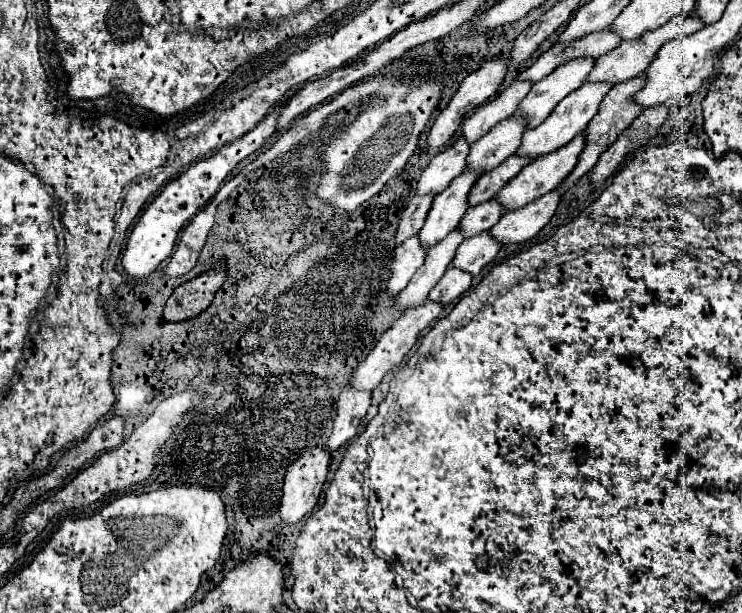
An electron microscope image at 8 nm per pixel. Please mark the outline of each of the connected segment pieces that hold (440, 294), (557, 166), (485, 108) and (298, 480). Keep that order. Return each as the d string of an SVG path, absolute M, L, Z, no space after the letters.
M448 267L444 277L434 285L434 289L430 291L430 299L432 301L440 301L440 303L450 303L458 297L462 297L472 285L472 275L456 269L456 267Z
M584 131L578 133L576 139L572 139L568 145L556 149L554 153L546 153L546 155L540 155L536 157L528 167L524 167L524 171L520 171L506 187L502 187L502 191L496 195L496 199L508 209L518 209L518 207L524 207L526 203L534 201L536 197L560 187L564 183L564 179L568 177L568 173L572 173L572 167L576 167L576 161L580 159L580 153L584 151Z
M514 81L508 89L500 91L492 101L484 103L476 113L472 113L462 125L462 135L468 139L468 143L478 141L496 123L512 117L518 111L522 97L526 97L530 89L532 81Z
M322 447L304 449L304 453L296 461L292 461L292 465L286 469L286 475L284 475L282 501L280 501L280 517L286 523L298 523L318 505L318 497L330 473L330 465L332 465L332 453Z

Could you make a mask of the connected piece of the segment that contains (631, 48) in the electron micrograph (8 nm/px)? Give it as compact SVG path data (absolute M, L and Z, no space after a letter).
M688 15L688 17L674 17L672 21L668 21L668 25L654 29L652 33L646 33L644 37L640 37L640 41L622 41L616 49L612 49L610 53L606 53L604 57L596 59L596 65L588 77L588 81L610 81L610 83L622 83L628 81L632 77L644 75L648 65L652 63L652 57L656 57L660 45L668 43L674 37L684 37L684 35L692 35L696 31L700 31L704 27L704 21L696 15Z

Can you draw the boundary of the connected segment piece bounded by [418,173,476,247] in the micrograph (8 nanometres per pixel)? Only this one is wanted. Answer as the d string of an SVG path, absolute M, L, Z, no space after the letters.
M462 173L448 185L448 189L444 189L444 193L434 197L428 219L418 233L426 247L436 245L460 223L460 217L464 217L470 207L468 189L472 189L472 183L476 183L476 173Z

